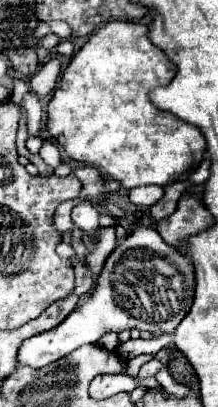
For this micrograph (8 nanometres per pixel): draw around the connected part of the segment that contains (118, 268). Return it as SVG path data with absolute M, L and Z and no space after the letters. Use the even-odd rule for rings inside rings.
M138 226L134 228L106 258L104 268L98 278L98 286L94 290L94 296L90 296L80 308L76 308L62 324L58 324L54 330L42 332L38 336L32 336L24 340L20 352L18 352L18 362L24 366L32 368L42 368L46 364L52 364L72 350L80 348L82 344L96 344L104 334L108 332L122 332L122 330L148 330L154 336L174 332L186 312L190 312L190 304L194 300L194 264L188 260L182 252L176 248L168 246L162 236L154 228Z

